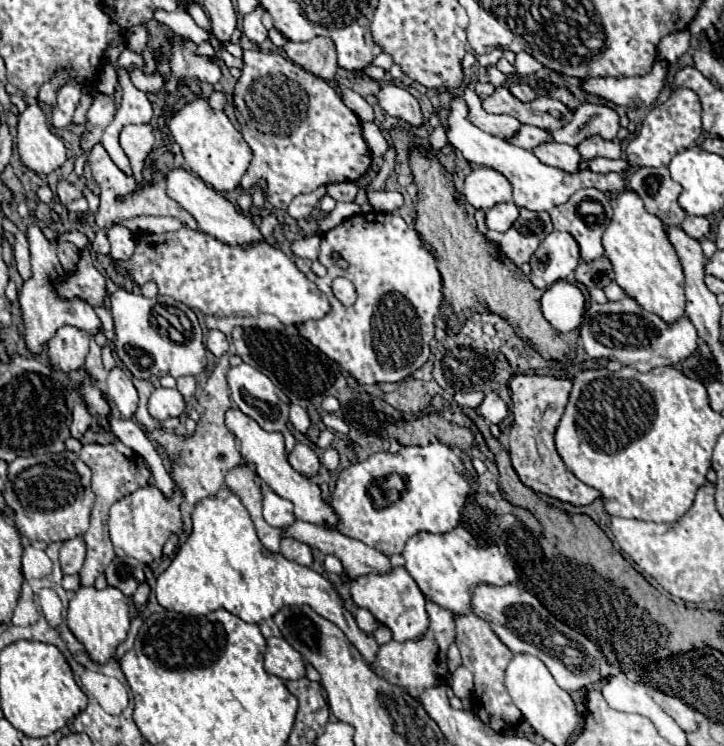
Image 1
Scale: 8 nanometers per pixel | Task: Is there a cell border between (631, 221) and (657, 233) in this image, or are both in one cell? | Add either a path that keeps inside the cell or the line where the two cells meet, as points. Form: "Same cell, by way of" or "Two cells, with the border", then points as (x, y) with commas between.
Same cell, by way of (654, 241), (658, 234)

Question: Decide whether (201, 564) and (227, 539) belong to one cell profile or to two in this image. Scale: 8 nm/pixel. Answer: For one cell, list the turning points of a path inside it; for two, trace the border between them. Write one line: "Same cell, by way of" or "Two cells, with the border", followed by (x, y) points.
Same cell, by way of (211, 559)

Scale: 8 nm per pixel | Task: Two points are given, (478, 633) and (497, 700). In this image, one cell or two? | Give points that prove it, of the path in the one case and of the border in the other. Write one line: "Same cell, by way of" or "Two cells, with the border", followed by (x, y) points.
Same cell, by way of (490, 667)

